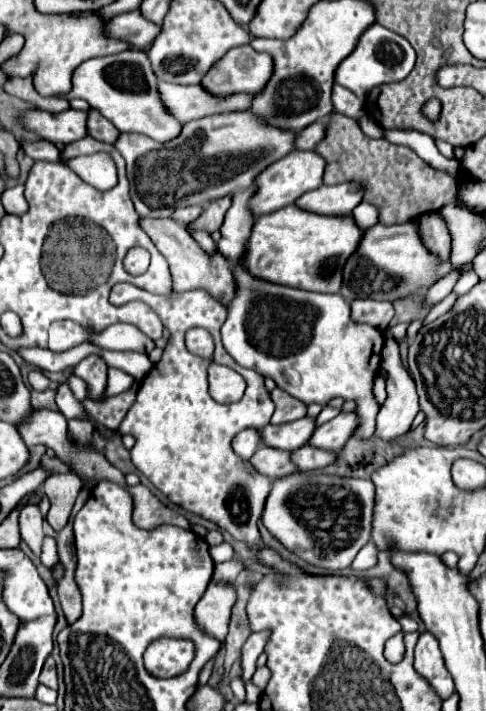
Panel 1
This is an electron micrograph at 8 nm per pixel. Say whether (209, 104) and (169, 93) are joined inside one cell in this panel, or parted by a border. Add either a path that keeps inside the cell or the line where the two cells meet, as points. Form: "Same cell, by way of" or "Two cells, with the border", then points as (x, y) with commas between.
Same cell, by way of (189, 99)

